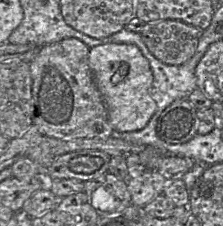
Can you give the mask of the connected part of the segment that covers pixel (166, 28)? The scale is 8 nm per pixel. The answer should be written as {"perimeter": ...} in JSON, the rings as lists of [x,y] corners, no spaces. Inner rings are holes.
{"perimeter":[[[162,20],[144,24],[140,36],[160,62],[179,66],[195,54],[202,32],[178,20]]]}

